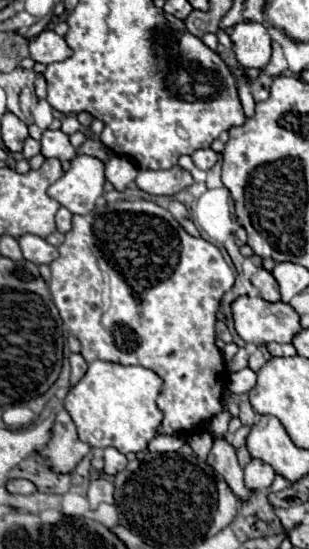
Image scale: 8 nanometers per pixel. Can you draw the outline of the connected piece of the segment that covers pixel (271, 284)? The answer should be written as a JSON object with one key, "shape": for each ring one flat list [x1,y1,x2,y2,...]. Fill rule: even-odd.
{"shape":[[264,266,256,268,256,272,252,274,250,282,260,290,260,294,262,294,264,300,268,300,268,302,278,302,280,300,278,284,276,284,274,276,268,270,264,270]]}

